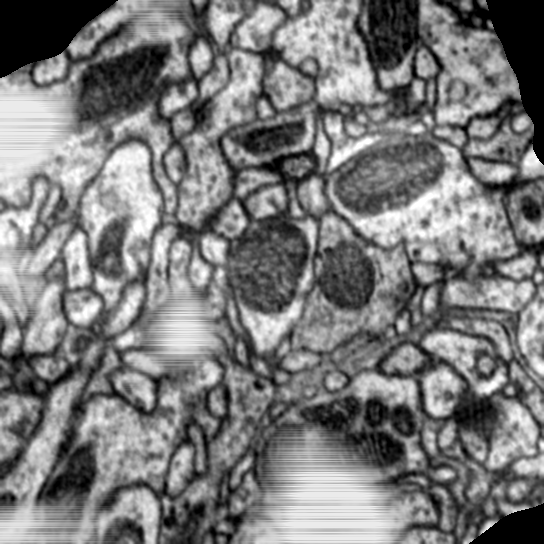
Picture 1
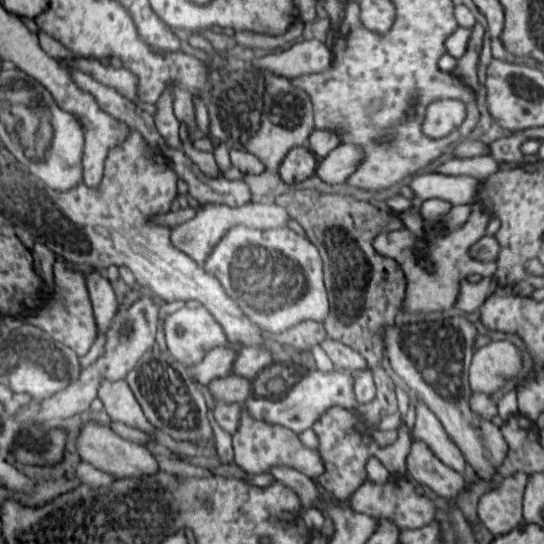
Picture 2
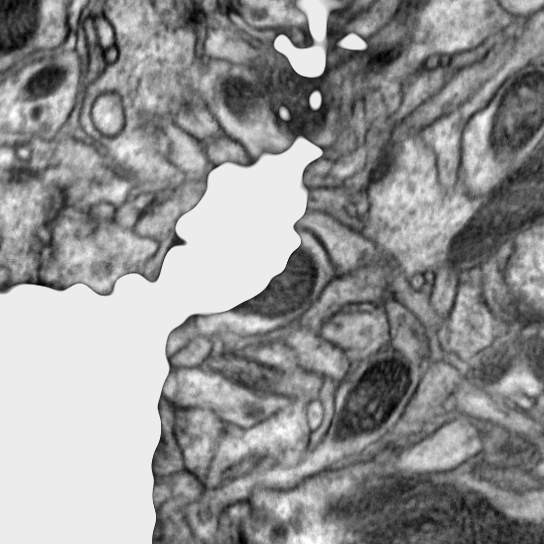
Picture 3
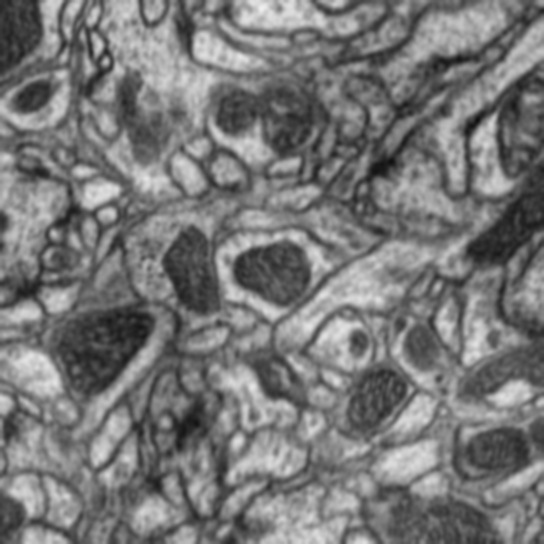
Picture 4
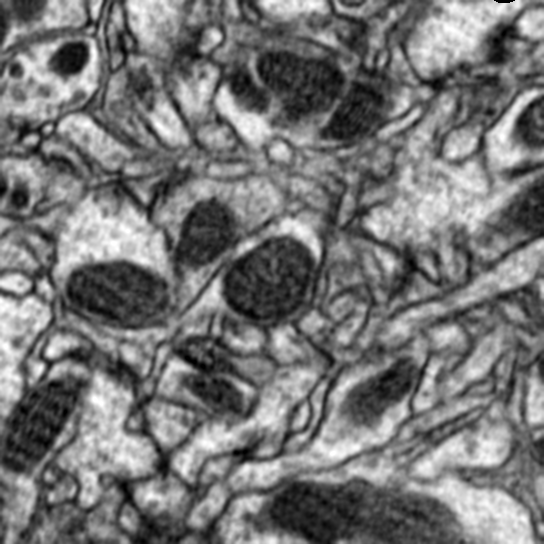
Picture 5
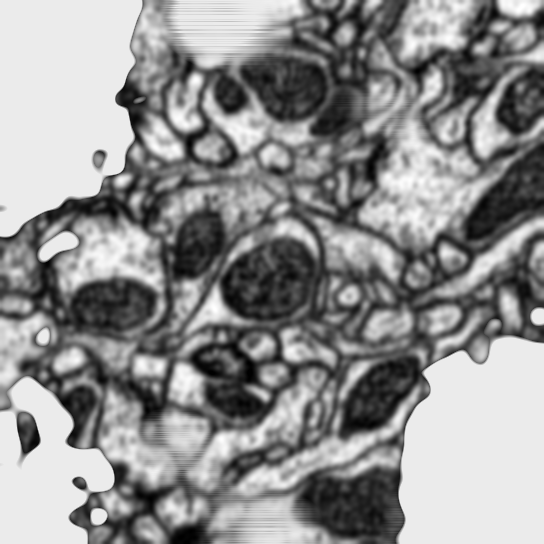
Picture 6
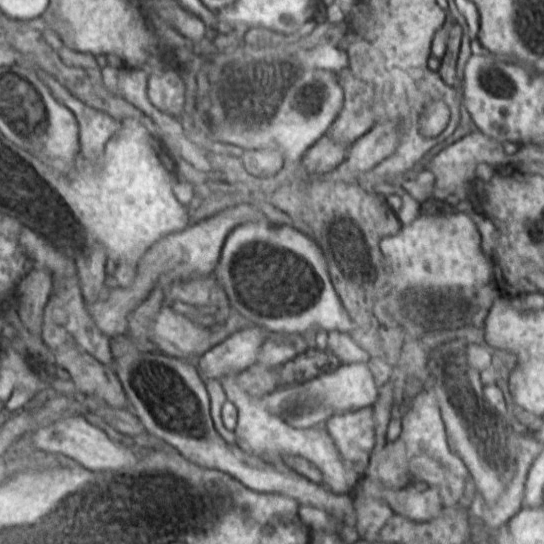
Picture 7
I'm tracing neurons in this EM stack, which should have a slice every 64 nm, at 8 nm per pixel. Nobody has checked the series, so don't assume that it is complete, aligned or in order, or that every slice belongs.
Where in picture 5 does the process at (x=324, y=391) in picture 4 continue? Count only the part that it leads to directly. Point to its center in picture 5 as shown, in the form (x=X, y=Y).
(x=258, y=369)

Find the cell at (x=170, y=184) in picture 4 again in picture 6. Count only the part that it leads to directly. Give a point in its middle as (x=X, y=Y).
(x=150, y=54)

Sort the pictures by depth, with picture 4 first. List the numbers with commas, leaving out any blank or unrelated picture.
4, 2, 3, 7, 6, 5, 1

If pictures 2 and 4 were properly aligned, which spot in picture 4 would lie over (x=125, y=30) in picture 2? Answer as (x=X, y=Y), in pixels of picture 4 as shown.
(x=419, y=34)

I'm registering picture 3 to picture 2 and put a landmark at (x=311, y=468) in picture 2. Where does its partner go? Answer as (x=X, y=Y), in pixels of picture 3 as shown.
(x=236, y=462)

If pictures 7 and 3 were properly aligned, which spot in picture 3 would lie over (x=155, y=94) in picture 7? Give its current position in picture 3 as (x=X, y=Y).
(x=392, y=99)

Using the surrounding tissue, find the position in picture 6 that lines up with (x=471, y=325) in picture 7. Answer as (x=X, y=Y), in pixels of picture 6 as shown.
(x=72, y=325)

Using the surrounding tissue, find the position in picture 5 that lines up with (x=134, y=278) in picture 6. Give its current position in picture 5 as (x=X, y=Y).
(x=134, y=266)

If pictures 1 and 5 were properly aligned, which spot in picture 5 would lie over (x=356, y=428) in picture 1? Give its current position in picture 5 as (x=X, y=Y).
(x=283, y=95)

